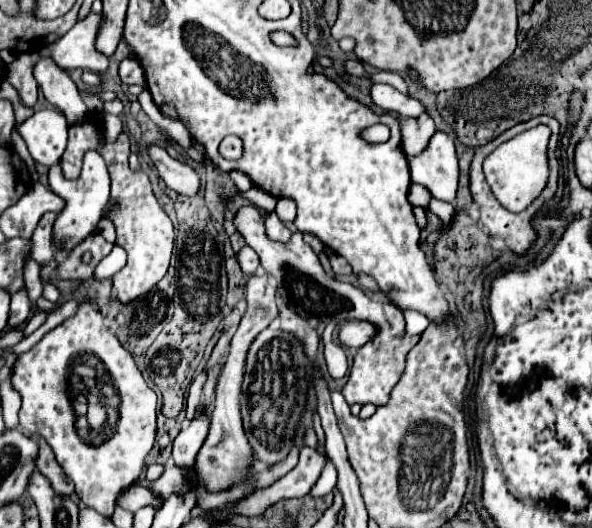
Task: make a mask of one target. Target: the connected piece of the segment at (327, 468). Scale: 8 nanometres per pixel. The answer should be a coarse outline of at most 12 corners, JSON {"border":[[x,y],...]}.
{"border":[[326,455],[326,465],[310,489],[310,497],[328,495],[334,489],[338,471]]}

